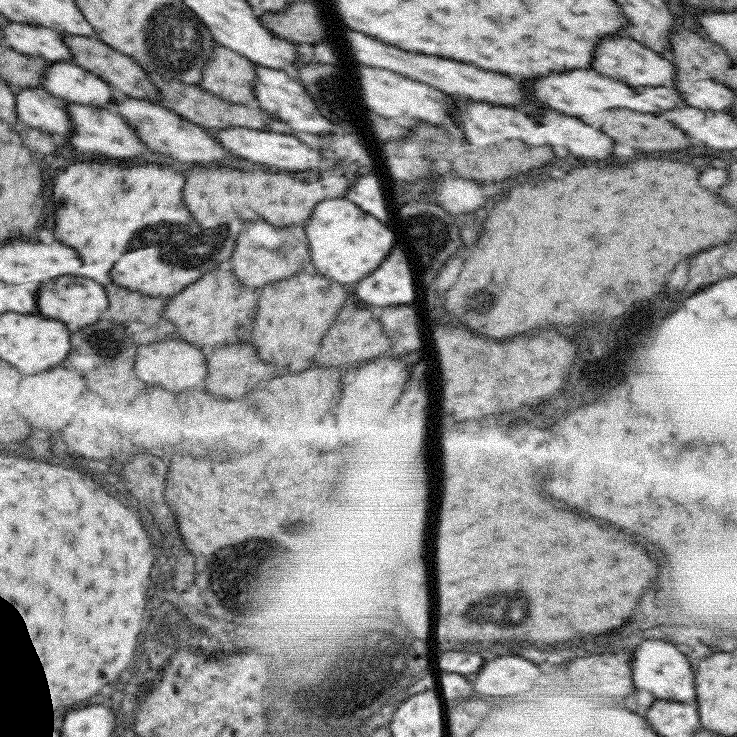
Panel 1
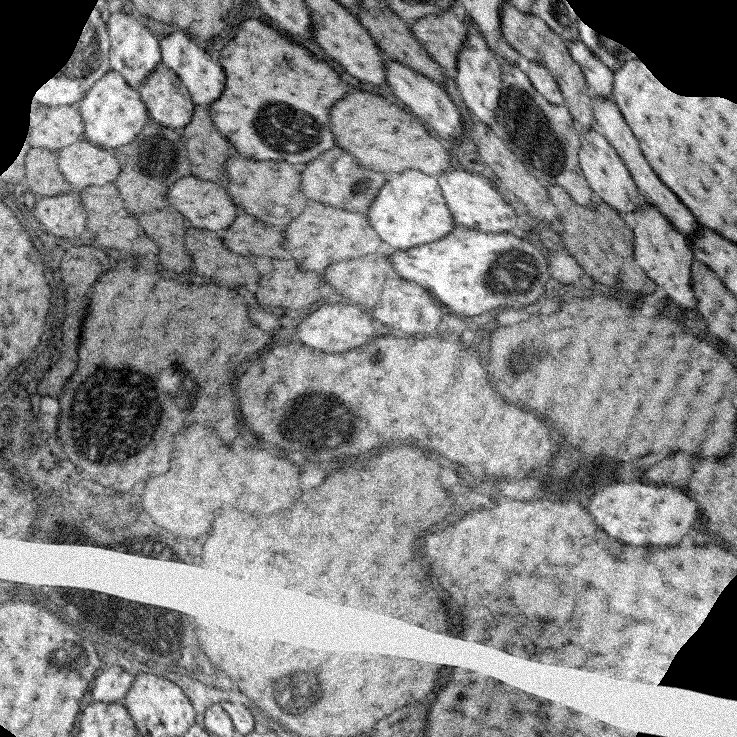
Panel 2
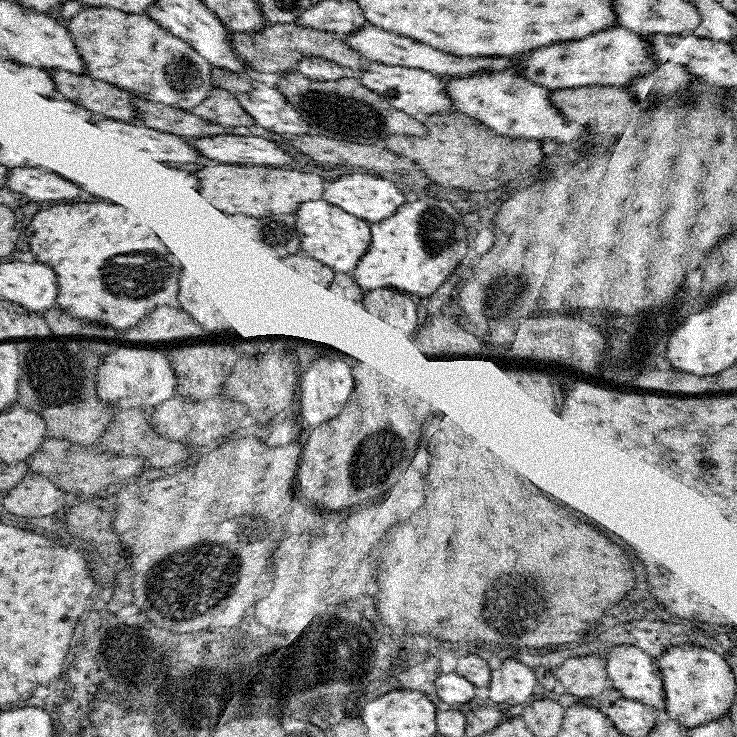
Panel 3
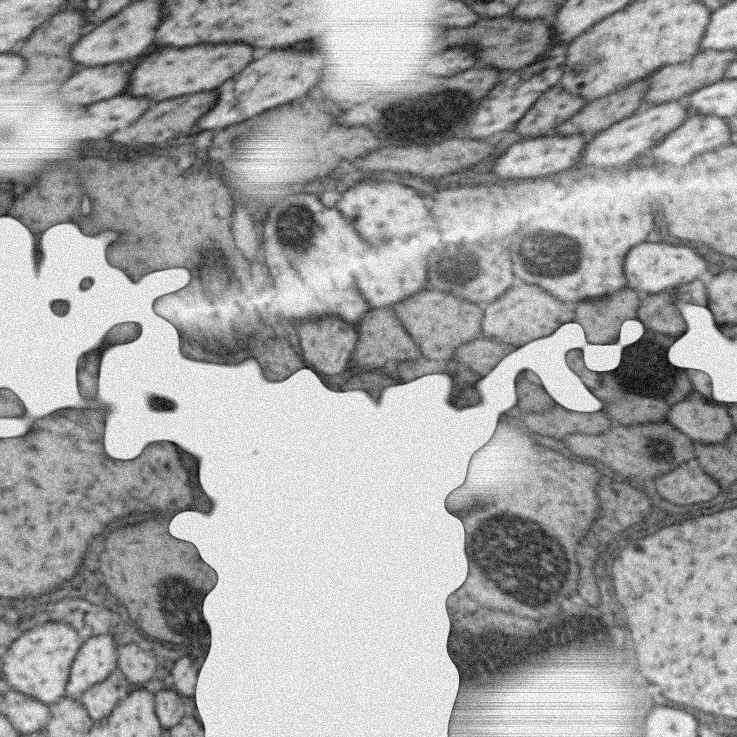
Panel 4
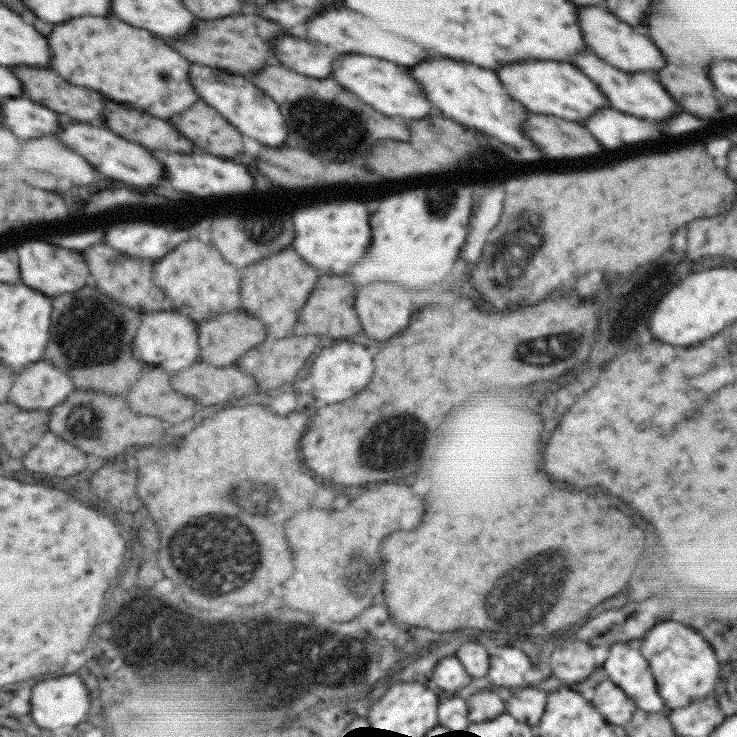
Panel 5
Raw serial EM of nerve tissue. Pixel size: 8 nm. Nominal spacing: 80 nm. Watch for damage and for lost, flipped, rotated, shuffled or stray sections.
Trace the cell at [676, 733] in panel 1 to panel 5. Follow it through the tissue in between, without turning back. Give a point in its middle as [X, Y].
[618, 709]

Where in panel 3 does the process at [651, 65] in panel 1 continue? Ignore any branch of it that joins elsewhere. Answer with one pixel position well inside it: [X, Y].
[649, 9]

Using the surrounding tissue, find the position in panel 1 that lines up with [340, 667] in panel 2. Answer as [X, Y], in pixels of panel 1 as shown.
[549, 574]

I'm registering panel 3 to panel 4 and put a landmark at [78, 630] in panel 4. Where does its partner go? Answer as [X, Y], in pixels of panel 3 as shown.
[659, 646]

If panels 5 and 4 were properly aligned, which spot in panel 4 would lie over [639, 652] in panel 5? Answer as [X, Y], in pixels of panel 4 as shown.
[83, 645]

